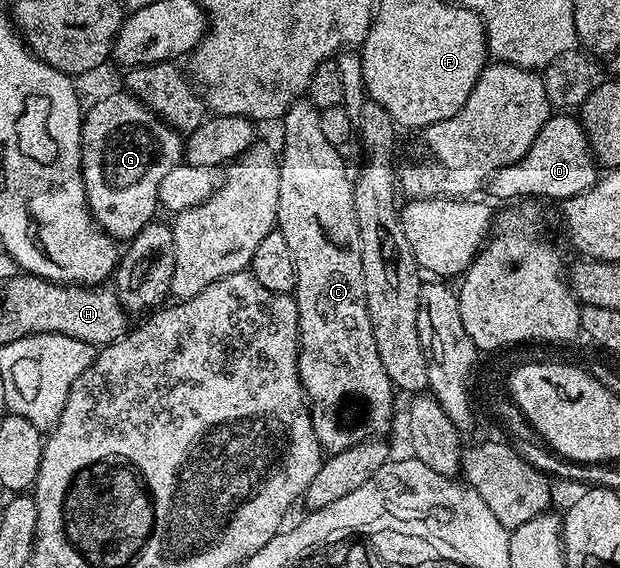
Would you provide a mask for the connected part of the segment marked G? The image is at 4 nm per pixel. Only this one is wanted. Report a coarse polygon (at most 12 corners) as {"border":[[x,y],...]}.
{"border":[[130,92],[88,105],[81,173],[102,232],[154,223],[183,136]]}

